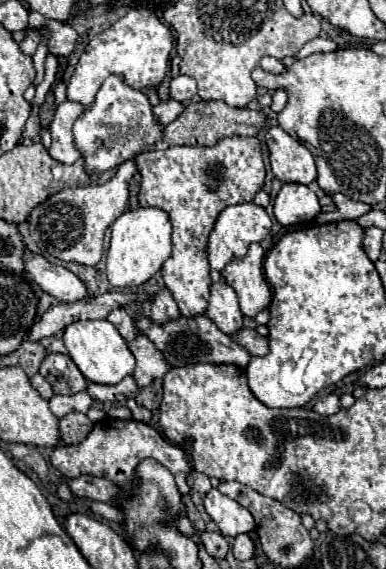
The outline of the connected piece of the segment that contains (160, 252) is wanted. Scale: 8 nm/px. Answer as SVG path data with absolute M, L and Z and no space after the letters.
M140 207L134 211L122 213L112 223L112 239L106 255L108 281L114 287L136 287L146 283L152 275L160 271L162 263L172 253L170 233L172 233L170 217L160 207Z

